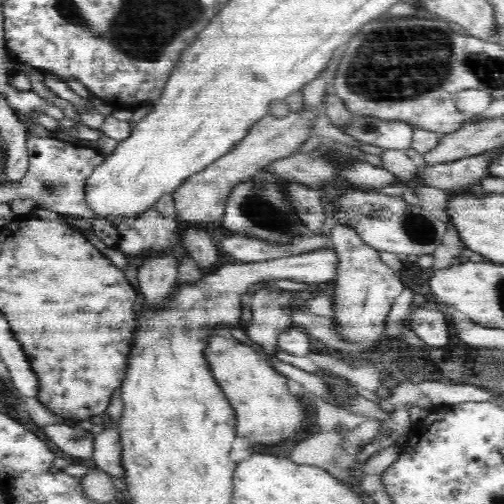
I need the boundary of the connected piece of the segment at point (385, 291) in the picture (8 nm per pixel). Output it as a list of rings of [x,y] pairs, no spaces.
[[[334,221],[332,232],[329,238],[331,248],[337,254],[336,262],[336,288],[334,288],[334,324],[336,330],[340,332],[340,336],[346,342],[358,342],[358,344],[378,344],[382,342],[382,338],[386,336],[386,318],[388,312],[394,304],[394,300],[402,294],[403,285],[399,276],[391,270],[378,255],[378,251],[371,246],[368,246],[358,235],[353,228],[347,224],[340,224]]]

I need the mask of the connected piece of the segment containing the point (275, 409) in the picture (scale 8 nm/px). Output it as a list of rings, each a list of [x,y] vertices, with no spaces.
[[[216,336],[209,341],[207,350],[204,350],[204,356],[210,365],[212,375],[220,385],[222,392],[226,395],[228,401],[232,406],[236,406],[236,432],[242,438],[248,438],[251,444],[258,442],[258,444],[276,444],[278,440],[290,438],[296,432],[302,430],[304,426],[304,418],[306,418],[306,404],[294,396],[290,396],[290,392],[286,390],[286,382],[288,377],[276,372],[272,368],[272,361],[264,358],[264,354],[258,351],[255,346],[248,344],[240,344],[240,341],[234,338],[222,338]]]

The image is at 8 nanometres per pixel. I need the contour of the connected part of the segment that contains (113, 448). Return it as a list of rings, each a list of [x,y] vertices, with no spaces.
[[[108,423],[102,432],[95,434],[92,438],[94,444],[94,452],[90,459],[92,466],[123,480],[124,467],[122,467],[118,425],[113,426]]]

